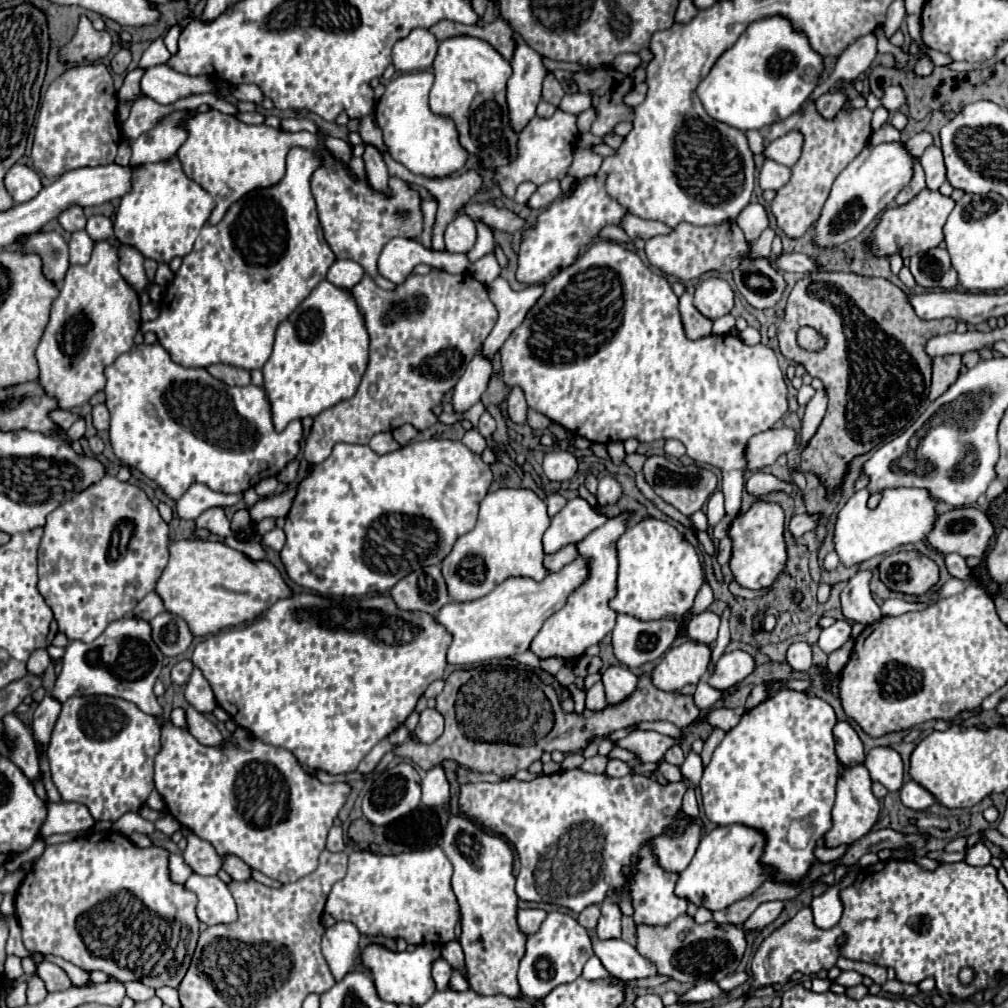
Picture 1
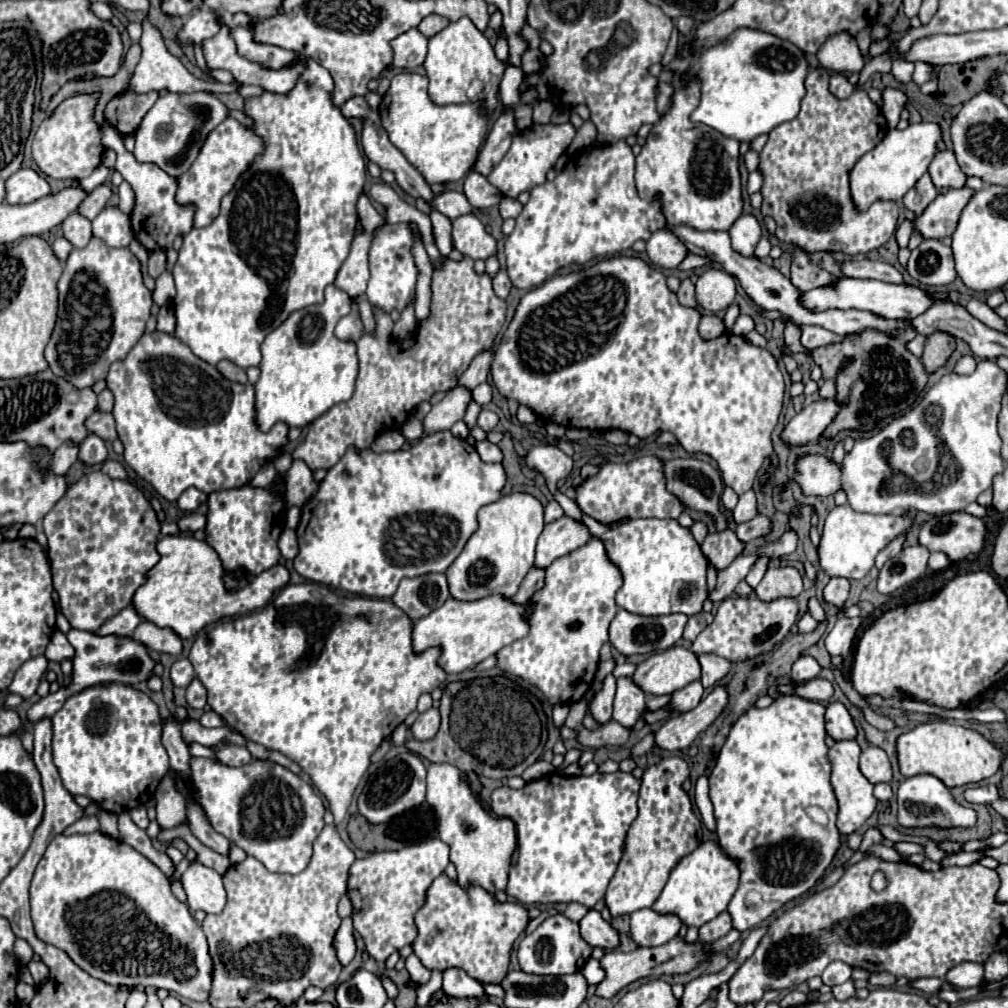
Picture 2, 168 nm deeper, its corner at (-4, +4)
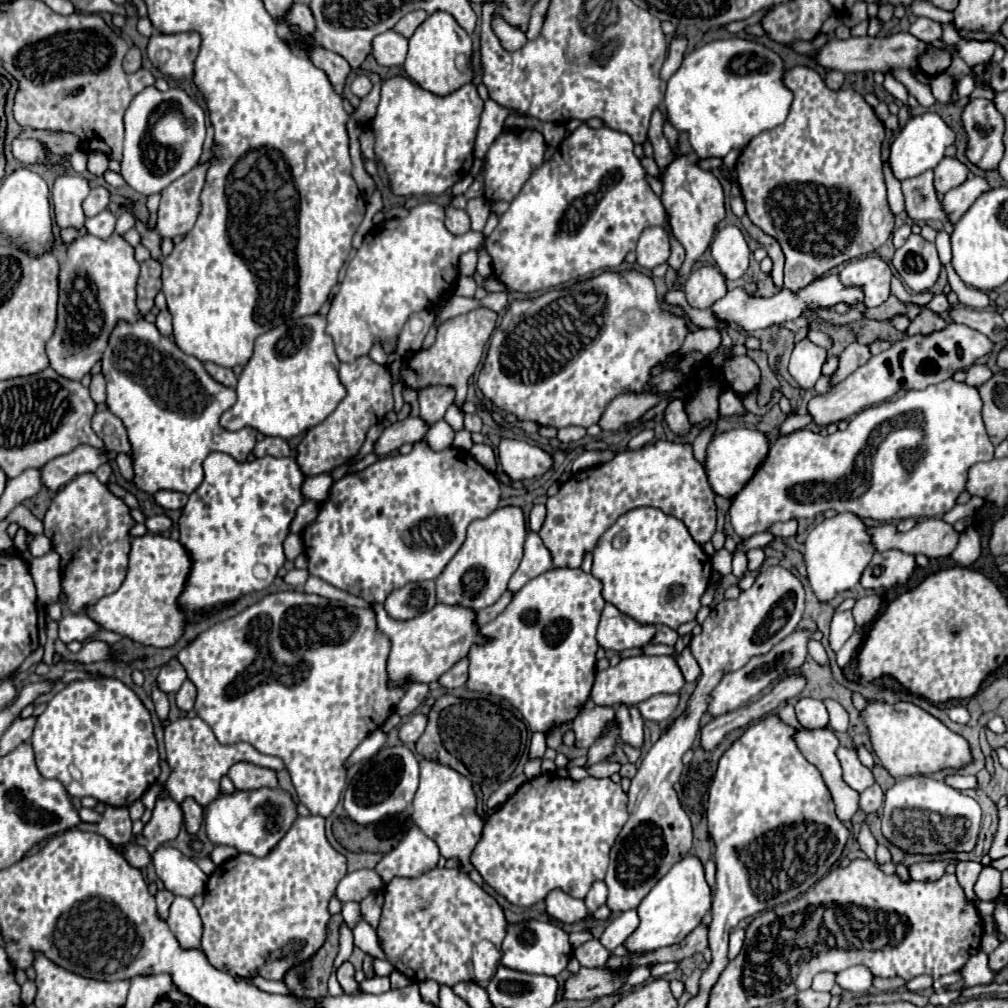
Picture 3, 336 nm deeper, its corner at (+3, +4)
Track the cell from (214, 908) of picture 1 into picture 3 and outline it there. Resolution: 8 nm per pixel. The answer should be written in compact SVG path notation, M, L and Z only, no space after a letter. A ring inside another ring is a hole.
M158 847L152 855L156 875L162 879L168 891L182 897L202 895L208 875L196 865L194 859L182 855L174 847Z

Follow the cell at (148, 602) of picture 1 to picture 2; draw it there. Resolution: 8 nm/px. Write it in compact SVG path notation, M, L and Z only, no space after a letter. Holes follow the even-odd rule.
M125 607L123 611L119 611L111 619L107 619L95 631L95 635L121 635L121 637L131 637L131 633L133 633L133 629L137 625L139 625L139 617L135 617L135 613L131 613L131 607Z

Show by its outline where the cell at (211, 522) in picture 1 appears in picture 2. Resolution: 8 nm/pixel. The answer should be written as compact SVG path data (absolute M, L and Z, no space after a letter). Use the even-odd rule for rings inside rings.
M191 513L191 515L185 515L177 521L177 527L181 533L193 533L193 531L199 531L203 529L205 525L205 515L199 515L199 513Z

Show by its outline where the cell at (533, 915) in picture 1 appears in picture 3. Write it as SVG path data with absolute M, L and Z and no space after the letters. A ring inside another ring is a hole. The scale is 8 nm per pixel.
M432 869L418 879L392 879L384 889L384 907L378 925L378 937L382 941L382 949L388 955L388 961L404 973L412 981L434 979L440 985L454 985L458 981L472 981L472 947L478 941L492 941L496 947L502 945L504 929L508 929L508 921L504 917L502 907L490 897L480 885L476 885L466 873L460 869Z

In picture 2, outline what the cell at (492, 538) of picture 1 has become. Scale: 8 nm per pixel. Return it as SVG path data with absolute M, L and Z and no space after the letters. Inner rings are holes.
M511 493L499 501L485 505L479 515L479 529L471 535L461 555L447 569L449 593L459 601L475 601L487 595L513 597L533 567L535 543L543 531L543 505L527 493Z

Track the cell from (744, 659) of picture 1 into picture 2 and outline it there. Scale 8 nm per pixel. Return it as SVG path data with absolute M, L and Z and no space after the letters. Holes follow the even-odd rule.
M697 655L697 659L701 665L701 685L705 689L717 685L731 671L731 665L727 665L727 661L723 661L723 657Z

